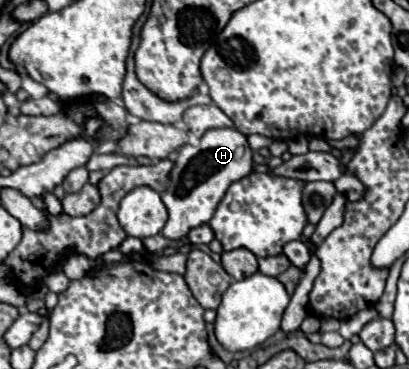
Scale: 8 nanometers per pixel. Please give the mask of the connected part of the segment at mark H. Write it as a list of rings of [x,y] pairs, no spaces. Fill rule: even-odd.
[[[236,128],[208,130],[198,146],[186,144],[178,150],[178,158],[174,160],[174,168],[170,172],[170,182],[166,190],[160,194],[164,206],[168,208],[168,222],[162,228],[162,236],[168,240],[180,240],[188,236],[188,232],[196,226],[206,224],[218,202],[222,200],[228,186],[252,172],[252,150],[244,134]]]

